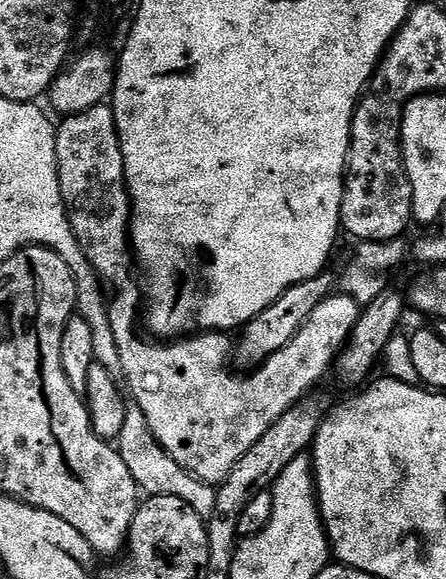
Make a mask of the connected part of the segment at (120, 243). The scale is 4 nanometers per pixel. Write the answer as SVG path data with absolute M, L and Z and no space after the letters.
M104 104L94 106L80 114L66 115L58 123L55 131L55 139L57 140L57 176L61 184L61 200L65 200L65 208L69 216L69 224L73 228L73 236L77 236L77 244L81 244L81 252L85 254L85 260L89 260L89 264L93 266L100 282L104 287L109 288L110 298L107 303L107 316L109 318L109 328L113 330L113 340L117 342L117 352L121 354L121 368L123 369L123 382L131 389L129 392L130 401L139 405L141 412L145 414L145 420L149 424L151 434L159 442L159 446L164 452L173 459L181 468L188 470L194 478L199 478L202 482L207 482L208 485L218 487L220 483L226 480L237 460L241 460L241 456L245 456L245 452L249 452L249 448L253 448L253 444L257 444L257 440L261 440L261 436L265 436L265 432L269 432L269 428L273 428L273 424L277 424L277 420L281 420L281 416L285 416L285 412L289 412L297 403L302 402L304 398L312 393L311 390L327 373L332 373L333 367L336 365L339 353L342 352L347 341L351 338L353 328L357 324L361 307L358 302L353 301L349 296L338 292L332 293L330 298L326 298L321 304L317 304L317 308L313 311L313 316L309 316L309 320L301 328L301 332L297 332L297 336L293 336L293 340L289 340L289 344L285 344L285 348L281 348L281 352L277 352L273 356L269 356L269 360L265 360L263 365L250 371L246 376L232 369L233 362L233 342L226 333L223 332L196 332L190 336L184 336L178 340L171 340L164 344L159 340L152 340L150 337L142 338L139 335L139 326L141 322L141 286L135 283L135 278L131 275L131 266L133 270L133 251L131 248L131 196L127 193L127 181L125 180L125 160L121 156L121 144L119 143L119 133L117 132L117 124L115 123L115 114L110 108L110 105Z

